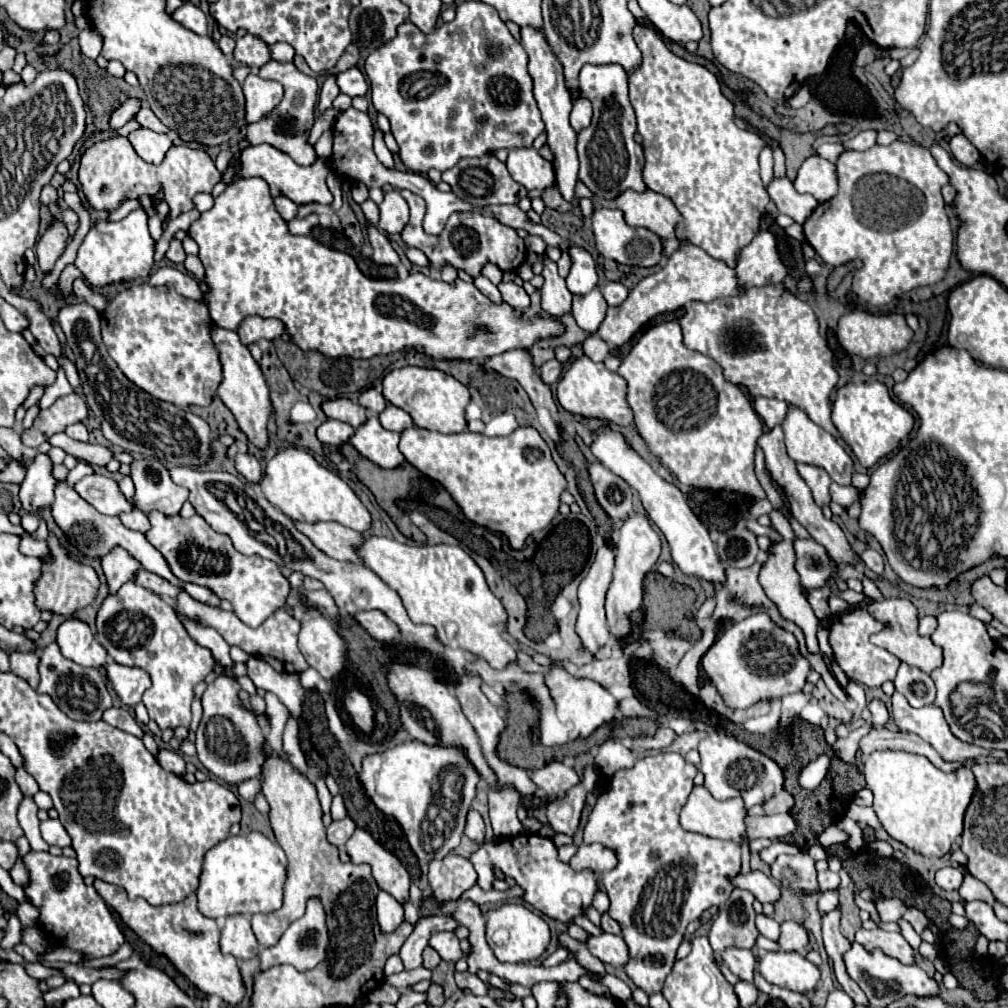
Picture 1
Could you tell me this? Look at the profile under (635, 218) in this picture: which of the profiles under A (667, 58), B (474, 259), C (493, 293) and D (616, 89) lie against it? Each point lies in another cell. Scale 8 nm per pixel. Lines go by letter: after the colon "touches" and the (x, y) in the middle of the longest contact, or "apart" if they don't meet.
A: touches (676, 209)
B: apart
C: apart
D: touches (620, 194)

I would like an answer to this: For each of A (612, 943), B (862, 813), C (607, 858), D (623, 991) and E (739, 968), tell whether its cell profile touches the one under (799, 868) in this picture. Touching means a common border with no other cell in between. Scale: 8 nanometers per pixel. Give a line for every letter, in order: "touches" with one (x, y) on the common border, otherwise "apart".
A: apart
B: apart
C: apart
D: apart
E: apart

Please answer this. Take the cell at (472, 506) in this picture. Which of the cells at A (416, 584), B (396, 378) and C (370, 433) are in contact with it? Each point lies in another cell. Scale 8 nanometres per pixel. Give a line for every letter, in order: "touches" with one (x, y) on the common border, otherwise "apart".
A: apart
B: touches (439, 431)
C: touches (399, 449)

